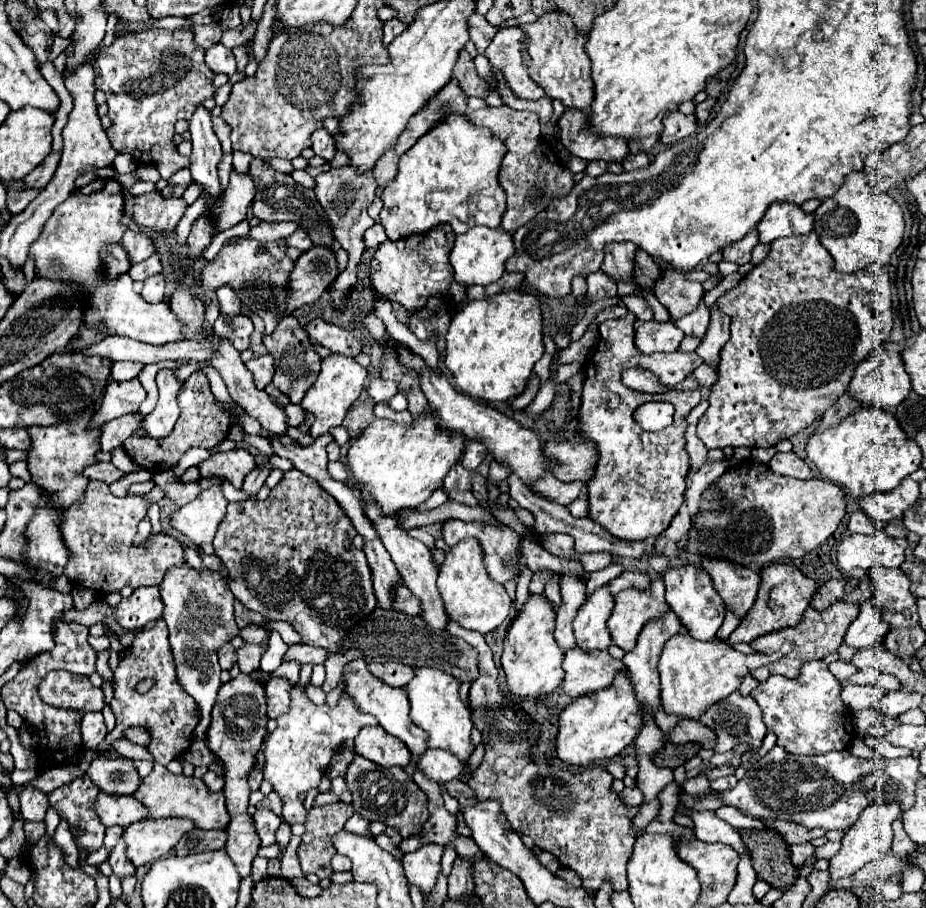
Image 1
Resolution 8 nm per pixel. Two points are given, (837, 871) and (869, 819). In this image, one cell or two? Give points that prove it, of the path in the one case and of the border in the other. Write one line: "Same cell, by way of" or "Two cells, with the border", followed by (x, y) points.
Same cell, by way of (857, 849)

